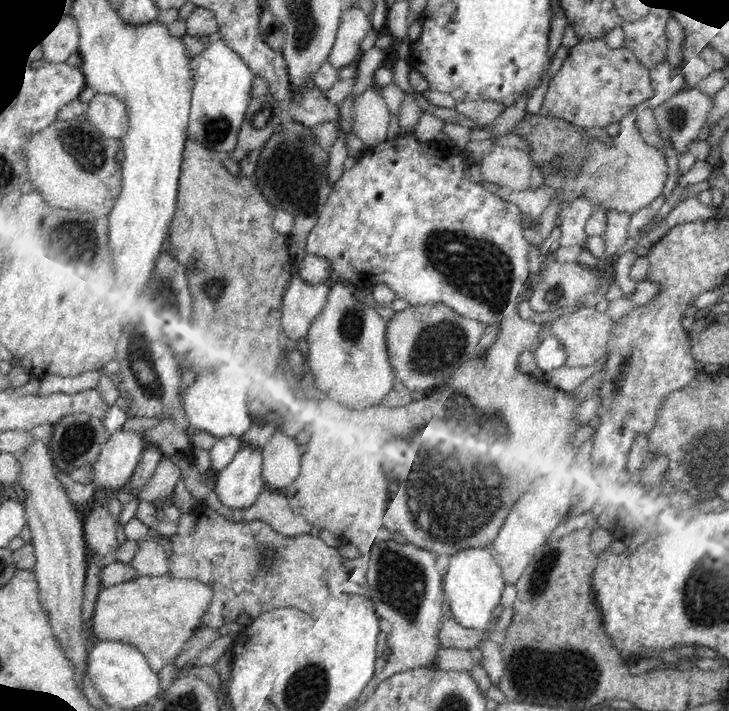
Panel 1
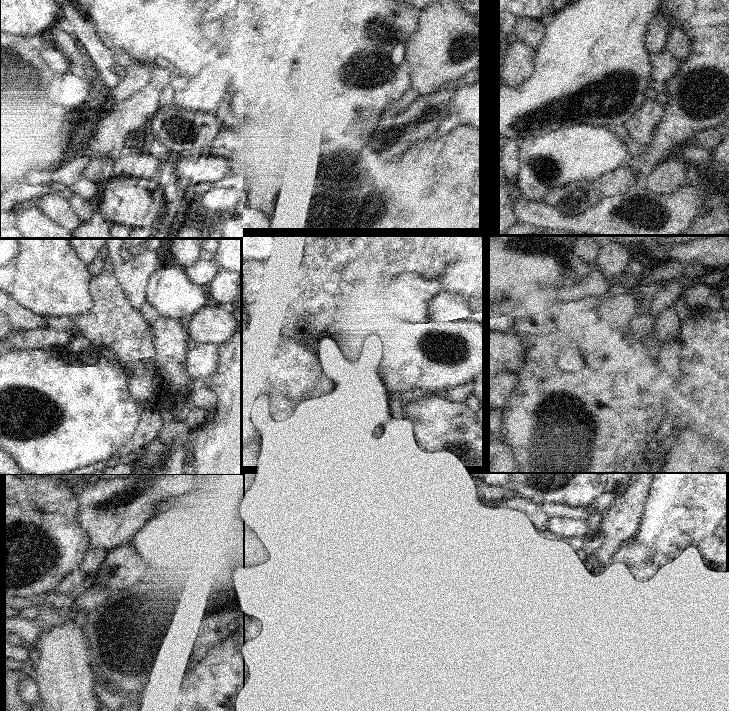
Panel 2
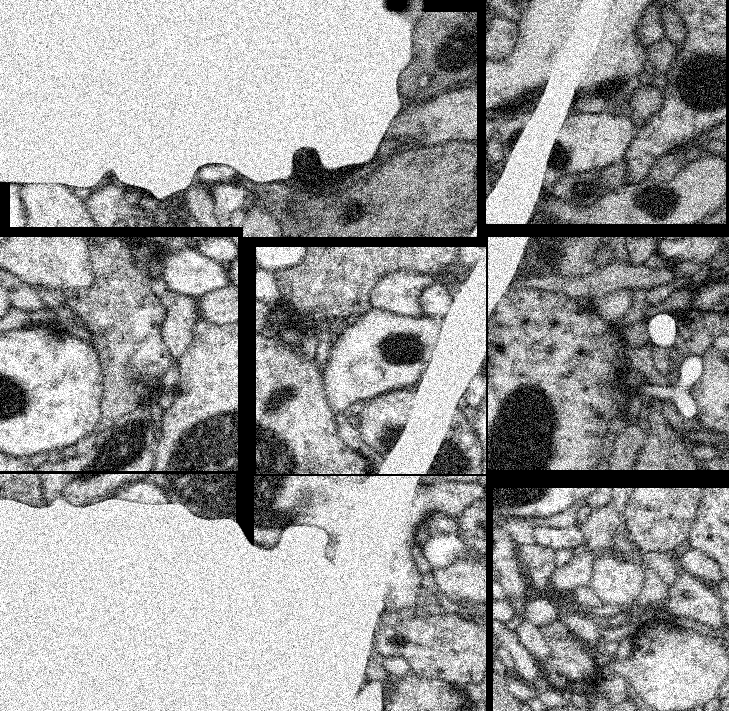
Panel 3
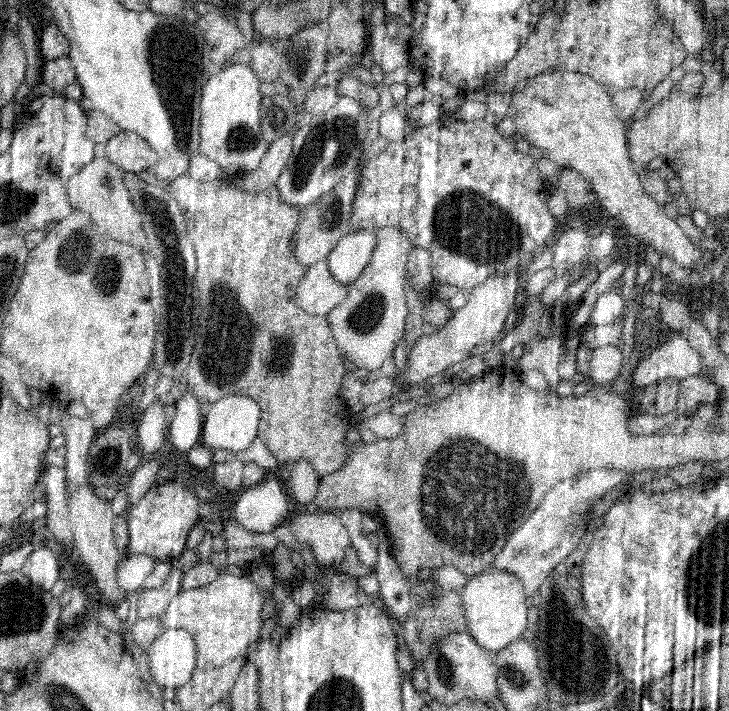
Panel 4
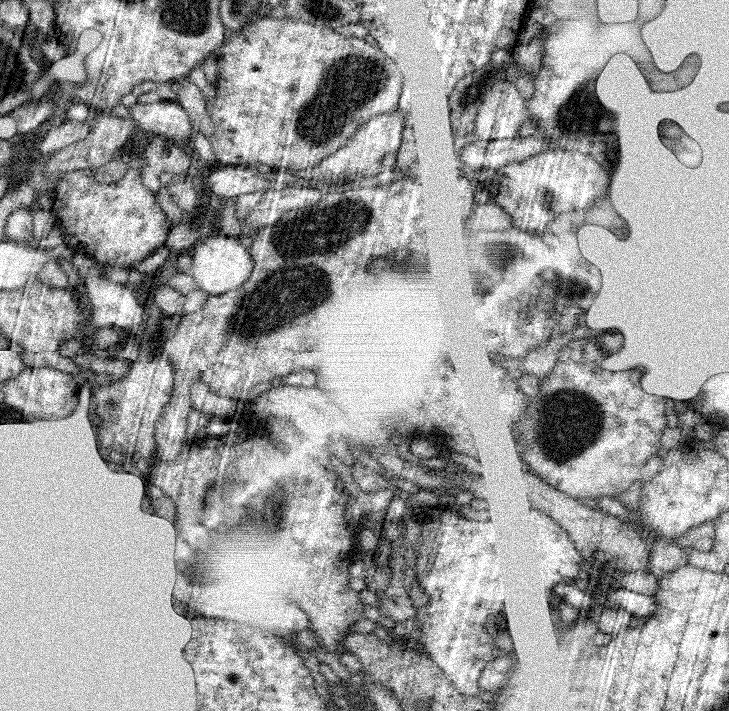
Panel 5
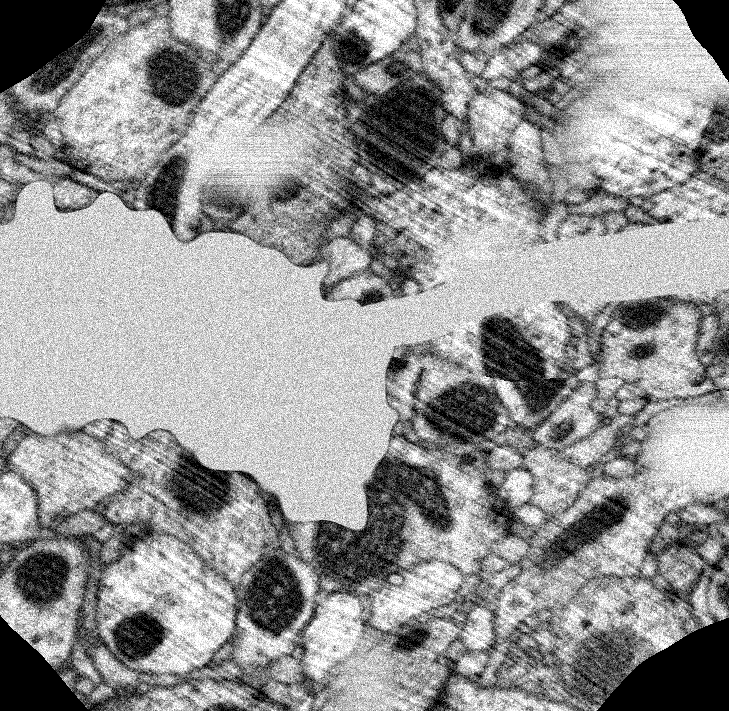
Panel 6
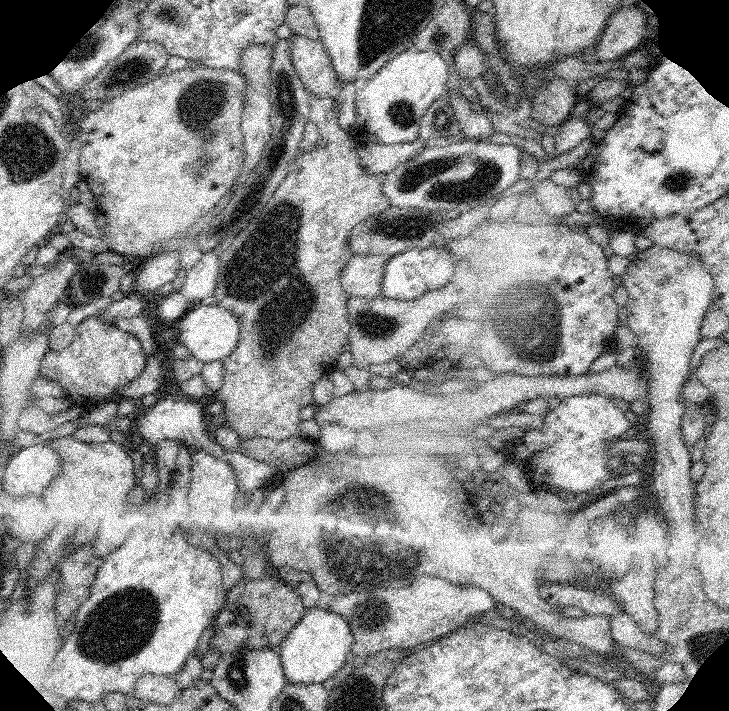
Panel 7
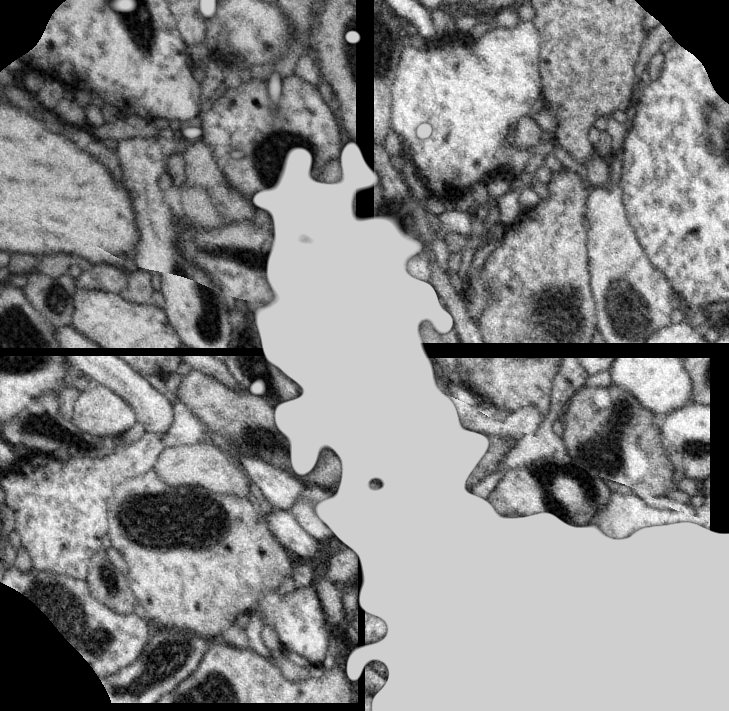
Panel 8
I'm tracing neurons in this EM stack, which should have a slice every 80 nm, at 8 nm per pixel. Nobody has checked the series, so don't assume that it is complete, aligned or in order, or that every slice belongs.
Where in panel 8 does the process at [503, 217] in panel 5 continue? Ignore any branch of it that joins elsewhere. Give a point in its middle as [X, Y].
[208, 364]

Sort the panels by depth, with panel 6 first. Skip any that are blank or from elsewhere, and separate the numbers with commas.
6, 1, 3, 2, 4, 7, 5, 8

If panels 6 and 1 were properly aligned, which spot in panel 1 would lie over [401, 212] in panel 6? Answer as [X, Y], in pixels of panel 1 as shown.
[327, 235]

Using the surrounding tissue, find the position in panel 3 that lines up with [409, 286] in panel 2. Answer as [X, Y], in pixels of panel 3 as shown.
[402, 285]

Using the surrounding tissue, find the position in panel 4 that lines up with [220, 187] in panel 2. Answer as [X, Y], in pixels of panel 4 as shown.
[168, 432]

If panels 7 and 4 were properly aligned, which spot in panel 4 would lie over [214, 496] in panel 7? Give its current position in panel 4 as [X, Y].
[340, 553]

